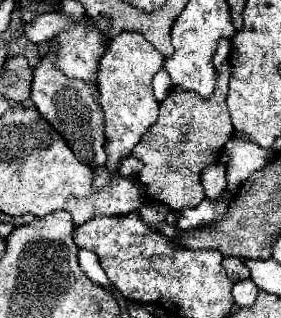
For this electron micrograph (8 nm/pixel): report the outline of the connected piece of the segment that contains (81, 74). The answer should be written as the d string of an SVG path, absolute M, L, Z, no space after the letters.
M76 23L48 45L58 45L58 67L68 77L96 83L98 61L106 47L106 39L102 39L98 31Z

